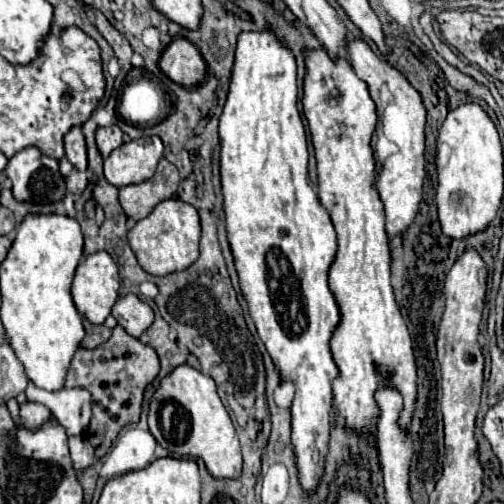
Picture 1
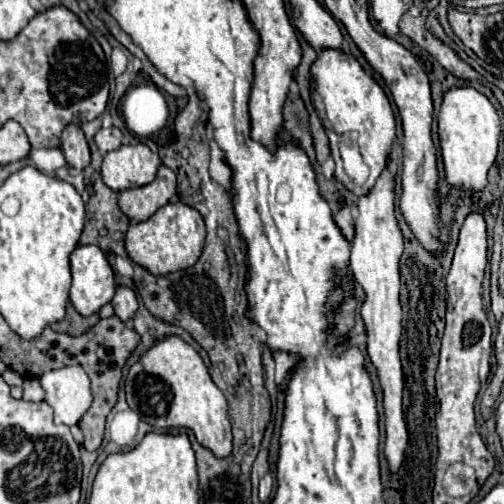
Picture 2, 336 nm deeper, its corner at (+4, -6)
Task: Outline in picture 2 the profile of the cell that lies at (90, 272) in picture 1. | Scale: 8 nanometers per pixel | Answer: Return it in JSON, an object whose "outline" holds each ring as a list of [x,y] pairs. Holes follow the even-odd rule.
{"outline":[[[77,246],[71,254],[71,304],[81,316],[91,316],[115,294],[115,274],[99,246]]]}

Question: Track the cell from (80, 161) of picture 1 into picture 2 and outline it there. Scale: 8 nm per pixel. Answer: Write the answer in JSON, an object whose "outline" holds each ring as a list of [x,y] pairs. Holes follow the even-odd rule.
{"outline":[[[69,124],[63,134],[61,134],[61,150],[65,154],[65,160],[69,166],[83,170],[89,166],[91,162],[91,154],[89,154],[89,146],[87,140],[83,136],[83,130],[75,124]]]}

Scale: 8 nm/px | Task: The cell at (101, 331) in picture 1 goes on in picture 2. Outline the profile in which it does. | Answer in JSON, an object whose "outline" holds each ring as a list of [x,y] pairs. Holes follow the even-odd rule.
{"outline":[[[69,304],[65,318],[63,318],[61,322],[53,324],[51,328],[53,328],[55,332],[63,332],[63,334],[69,334],[69,336],[81,336],[81,334],[85,334],[89,328],[93,328],[97,322],[99,322],[98,313],[85,318],[85,316],[81,316],[81,314]]]}

